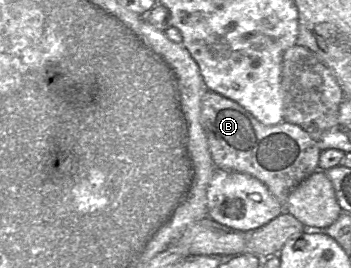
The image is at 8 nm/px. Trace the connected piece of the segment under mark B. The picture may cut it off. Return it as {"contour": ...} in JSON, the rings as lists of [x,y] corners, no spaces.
{"contour":[[[208,90],[201,100],[200,122],[207,136],[212,159],[217,167],[246,173],[257,178],[284,205],[284,210],[290,192],[319,168],[321,150],[317,141],[300,126],[286,121],[266,126],[237,102],[213,91]]]}

